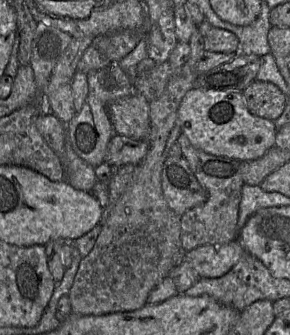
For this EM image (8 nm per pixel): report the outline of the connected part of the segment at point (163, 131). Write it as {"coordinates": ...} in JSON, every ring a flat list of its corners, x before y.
{"coordinates":[[198,26,195,27,189,41,190,45,190,55,188,60,182,65,182,67,178,68,178,72,175,76,171,78,169,81,165,91,162,93,162,95,149,102,149,113,150,113,150,134,148,136,148,144,149,144,149,150,143,161,137,165,137,168,134,171,132,180,125,190,125,192,122,194,122,196,118,199,114,207,112,208,106,222,102,225,102,230,99,234,99,237,89,253,89,255,85,256,81,259,78,270,76,272,76,275,74,277,73,284,71,286,71,289,69,291,68,297,71,305,71,312,73,314,77,315,104,315,109,313,116,313,116,312,129,312,129,311,135,311,138,309,141,309,141,307,144,307,147,304,147,298,151,290,160,283,164,278,169,276,169,273,175,268,175,266,178,265,180,262,180,258,183,254,182,251,182,245,181,245,181,220,180,216,178,216,175,212,173,212,170,207,168,206,163,193,162,193,162,187,161,187,161,173,163,164,166,160,166,158,169,156,169,151,171,146,177,141,178,136,181,133,180,130,180,124,177,116,179,105,185,96,185,94,191,90,195,85,195,80,197,78,196,74,196,64,203,55,205,48,204,48,204,39,203,36,200,34,200,30]]}

